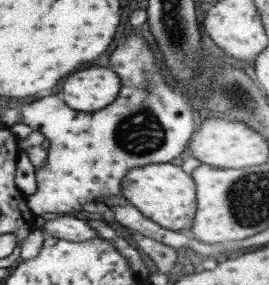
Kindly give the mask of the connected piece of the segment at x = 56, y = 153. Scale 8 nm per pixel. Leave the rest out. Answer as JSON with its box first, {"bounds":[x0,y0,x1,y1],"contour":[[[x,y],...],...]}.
{"bounds":[19,33,196,216],"contour":[[[136,33],[130,35],[130,37],[114,51],[114,55],[112,55],[112,65],[116,67],[116,73],[122,77],[122,93],[120,93],[120,97],[118,97],[116,101],[113,101],[109,107],[100,109],[100,111],[81,112],[68,107],[65,103],[64,105],[66,105],[66,107],[58,107],[58,97],[46,97],[46,99],[40,99],[40,101],[36,101],[36,103],[30,103],[21,108],[21,118],[19,122],[24,123],[24,125],[30,125],[34,131],[42,133],[42,135],[45,135],[46,139],[52,143],[47,149],[48,155],[46,162],[44,165],[36,167],[37,190],[28,197],[28,205],[30,205],[32,211],[39,216],[42,215],[42,213],[78,213],[78,211],[84,211],[84,205],[86,205],[86,203],[102,201],[103,199],[108,201],[108,199],[112,199],[112,197],[122,197],[123,181],[126,179],[126,176],[128,176],[128,173],[131,172],[131,169],[152,164],[175,162],[186,149],[189,149],[194,131],[196,131],[196,127],[194,127],[196,121],[192,121],[192,119],[194,119],[194,111],[192,111],[190,103],[184,99],[184,93],[178,91],[178,89],[174,89],[174,87],[170,87],[170,85],[166,83],[166,77],[162,75],[162,69],[156,65],[154,53],[150,51],[150,47],[148,47],[148,43],[144,41],[144,37],[140,37],[140,35],[136,35]]]}

